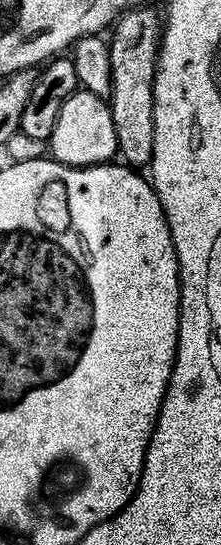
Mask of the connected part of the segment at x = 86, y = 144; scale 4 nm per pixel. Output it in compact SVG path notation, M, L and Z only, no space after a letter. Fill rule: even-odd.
M81 89L74 91L64 107L60 117L56 117L56 129L52 129L48 140L49 154L60 163L70 167L94 167L97 163L109 163L118 155L116 145L116 125L112 125L110 104Z

